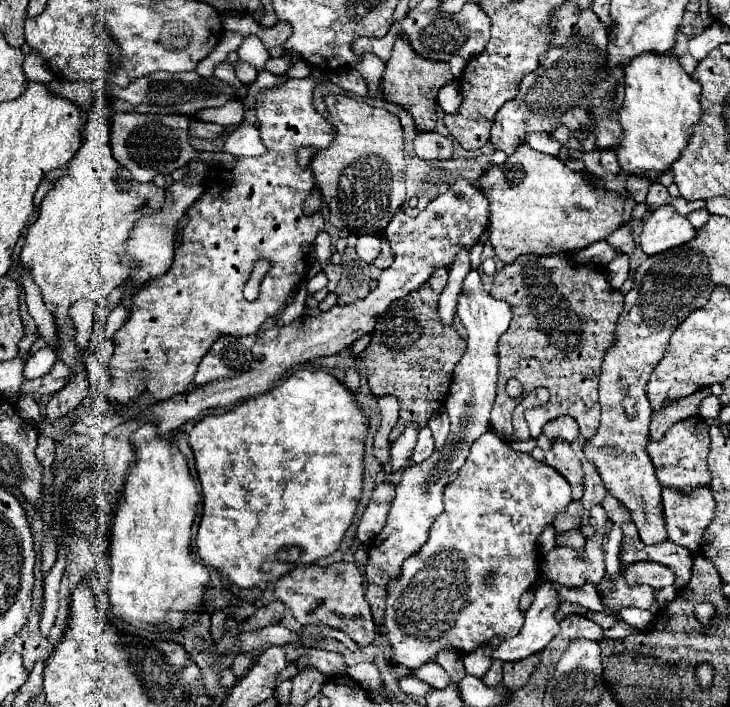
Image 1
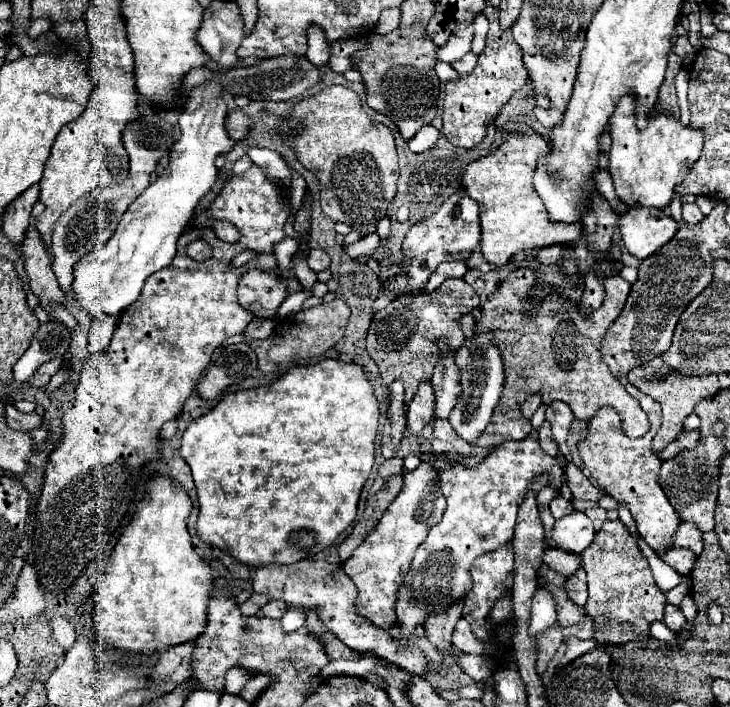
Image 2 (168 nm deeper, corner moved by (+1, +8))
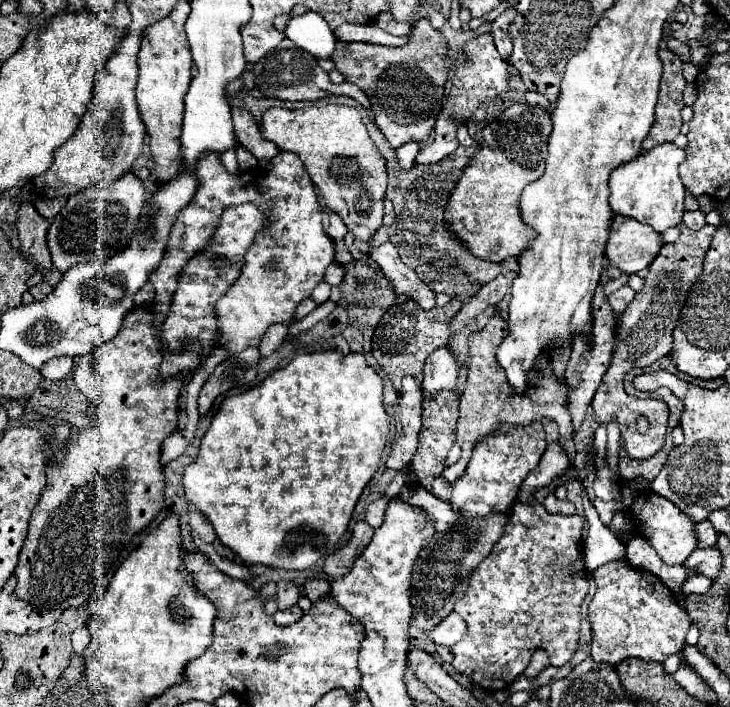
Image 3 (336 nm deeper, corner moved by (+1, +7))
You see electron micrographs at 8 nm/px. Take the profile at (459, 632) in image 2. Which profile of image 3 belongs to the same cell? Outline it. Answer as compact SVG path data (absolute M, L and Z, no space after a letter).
M451 613L447 619L443 619L433 631L429 631L429 639L437 645L445 645L451 647L455 645L455 641L461 641L461 637L467 633L467 623L463 621L463 617L459 617L459 613Z

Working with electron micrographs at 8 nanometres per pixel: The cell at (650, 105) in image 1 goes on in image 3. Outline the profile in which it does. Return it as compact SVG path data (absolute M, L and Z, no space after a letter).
M663 143L641 153L629 163L617 165L609 177L609 189L611 189L609 203L613 213L643 221L653 229L657 229L659 233L679 225L685 211L683 207L685 185L681 183L679 177L679 165L683 161L685 161L685 149L677 147L675 143Z

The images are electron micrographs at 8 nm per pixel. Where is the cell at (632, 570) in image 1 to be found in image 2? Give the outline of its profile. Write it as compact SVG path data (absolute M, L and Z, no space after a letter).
M671 548L671 552L665 554L663 560L665 560L671 568L675 568L679 574L687 576L687 574L691 574L691 570L693 570L693 566L695 566L697 556L695 556L695 552L687 550L687 548Z

